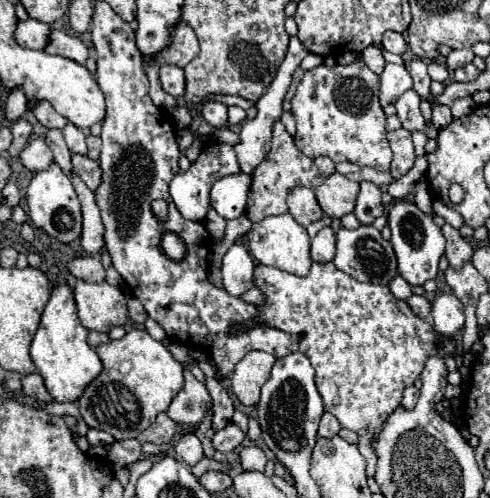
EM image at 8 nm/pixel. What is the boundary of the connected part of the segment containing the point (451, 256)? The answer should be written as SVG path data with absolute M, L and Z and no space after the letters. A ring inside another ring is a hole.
M443 224L443 226L441 226L441 232L443 232L445 240L447 240L445 256L447 256L447 260L449 260L449 266L455 268L455 270L459 270L459 268L463 268L465 262L471 262L473 248L471 248L471 244L469 244L465 238L461 238L459 230L455 230L455 228L449 226L449 224Z

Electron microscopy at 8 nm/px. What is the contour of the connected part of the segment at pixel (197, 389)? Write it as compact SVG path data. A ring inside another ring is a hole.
M187 368L183 370L185 386L181 392L173 398L171 406L167 408L167 414L177 424L189 424L197 426L203 422L205 414L211 410L211 396L203 382L199 382Z

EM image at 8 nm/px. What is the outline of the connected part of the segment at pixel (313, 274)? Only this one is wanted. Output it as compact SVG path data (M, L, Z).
M313 262L311 272L303 278L283 272L279 268L257 266L255 286L265 294L265 304L257 306L257 322L275 326L291 334L295 342L299 342L299 350L311 360L315 368L315 382L319 394L323 396L325 410L331 412L343 428L349 428L359 434L359 452L367 458L367 476L373 476L377 464L377 456L371 448L373 438L381 430L387 416L401 404L403 388L413 384L415 378L419 378L429 356L455 354L455 342L451 338L441 338L439 346L439 336L433 326L427 324L423 318L415 316L407 302L397 300L387 286L363 284L351 278L349 274L337 270L333 262Z

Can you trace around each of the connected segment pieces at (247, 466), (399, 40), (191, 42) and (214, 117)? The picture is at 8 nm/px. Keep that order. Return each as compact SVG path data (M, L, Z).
M247 446L245 450L239 452L239 458L241 458L241 466L243 470L257 470L257 472L263 472L265 470L265 464L267 464L267 458L265 458L265 452L259 448L259 446Z
M387 32L383 36L383 42L381 44L383 44L385 50L389 50L393 54L403 54L407 50L407 42L405 42L403 34L399 34L399 32Z
M177 24L177 28L173 30L173 40L171 46L165 48L161 52L163 60L167 64L175 64L175 66L187 66L195 56L199 54L199 42L195 32L187 26L187 24Z
M207 102L201 110L201 116L213 126L213 128L223 128L227 126L227 106L221 102Z

